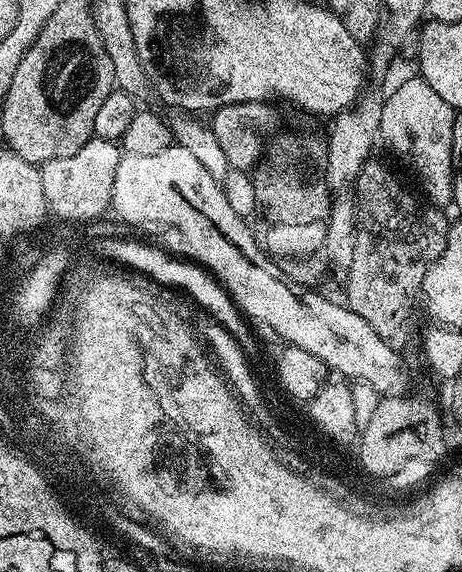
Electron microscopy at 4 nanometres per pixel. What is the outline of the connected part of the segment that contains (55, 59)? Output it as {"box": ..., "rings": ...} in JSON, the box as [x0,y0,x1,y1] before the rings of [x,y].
{"box":[42,32,116,156],"rings":[[[74,32],[74,38],[56,46],[42,68],[42,94],[48,110],[58,118],[56,126],[64,126],[64,152],[62,156],[74,156],[82,144],[94,136],[94,116],[106,104],[107,97],[116,86],[114,64],[102,44],[98,32]]]}

